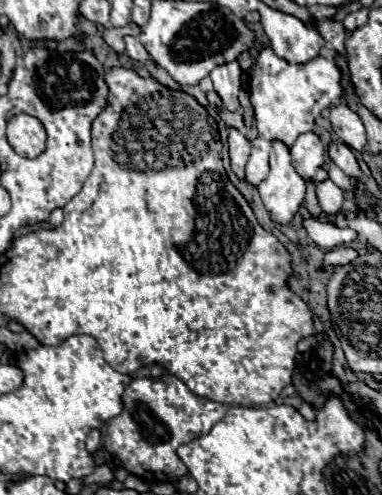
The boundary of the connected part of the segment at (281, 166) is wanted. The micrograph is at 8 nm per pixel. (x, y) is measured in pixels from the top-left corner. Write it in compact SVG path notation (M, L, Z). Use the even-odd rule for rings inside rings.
M275 142L271 154L271 172L257 186L271 220L289 226L305 202L305 188L307 182L297 174L297 170L293 170L289 148L281 146L281 142Z

